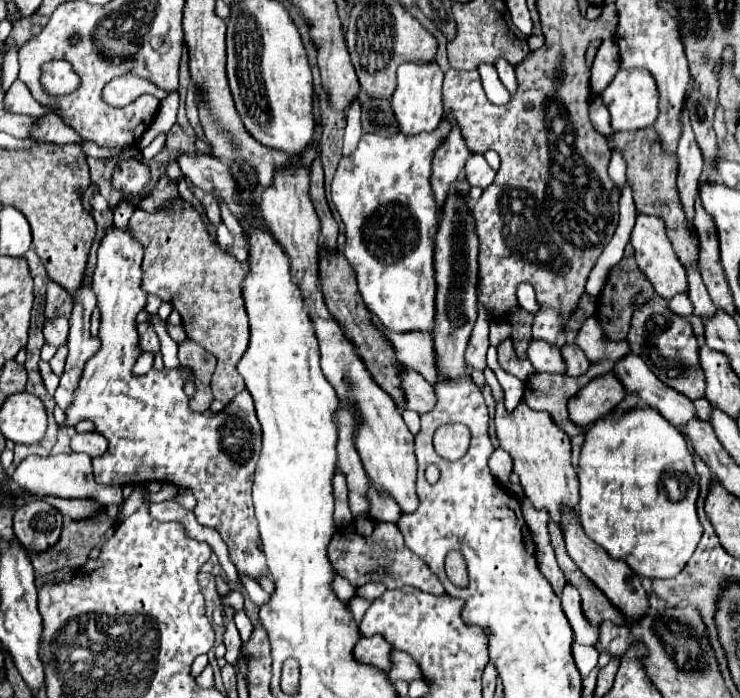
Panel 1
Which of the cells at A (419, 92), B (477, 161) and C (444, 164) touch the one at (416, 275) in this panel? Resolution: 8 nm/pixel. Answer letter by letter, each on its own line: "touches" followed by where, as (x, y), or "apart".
A: touches (422, 131)
B: apart
C: touches (432, 164)

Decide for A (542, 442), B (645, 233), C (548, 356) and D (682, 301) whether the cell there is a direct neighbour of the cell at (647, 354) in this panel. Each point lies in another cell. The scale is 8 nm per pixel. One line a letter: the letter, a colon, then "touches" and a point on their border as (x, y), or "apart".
A: apart
B: touches (661, 296)
C: apart
D: touches (675, 313)

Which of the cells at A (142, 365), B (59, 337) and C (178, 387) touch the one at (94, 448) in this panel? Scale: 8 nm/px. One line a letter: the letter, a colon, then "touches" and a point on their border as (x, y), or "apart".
A: apart
B: apart
C: touches (106, 439)

